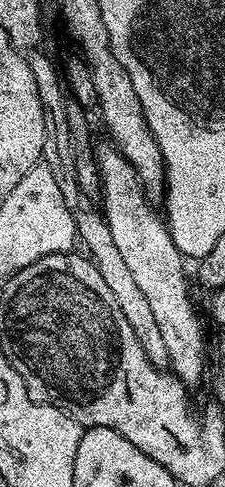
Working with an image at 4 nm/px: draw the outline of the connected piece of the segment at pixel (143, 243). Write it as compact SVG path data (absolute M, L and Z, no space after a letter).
M98 144L95 149L99 175L101 176L100 206L103 208L105 222L111 231L111 239L115 239L115 247L119 255L123 255L123 263L127 263L131 276L135 278L135 284L143 290L143 296L147 298L147 304L151 312L155 314L155 320L163 343L167 347L168 368L174 377L178 377L186 387L194 387L205 377L205 333L201 330L201 321L193 314L193 303L189 299L189 281L185 278L186 258L180 251L169 234L169 226L163 220L162 214L155 210L154 202L145 194L143 183L131 165L123 156L116 144Z

